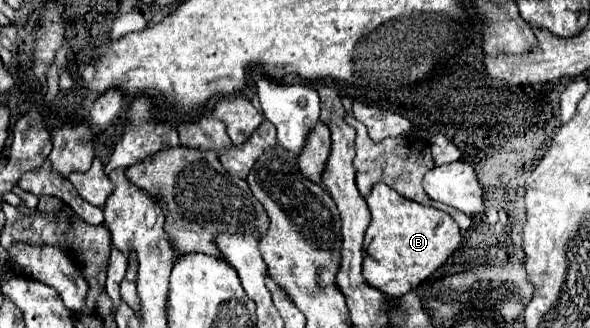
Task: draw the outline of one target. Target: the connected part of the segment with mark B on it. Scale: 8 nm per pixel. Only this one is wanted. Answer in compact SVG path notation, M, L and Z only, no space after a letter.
M384 183L372 189L366 203L372 221L364 237L364 279L390 297L400 297L418 287L446 263L462 241L460 227L448 213L406 199Z

